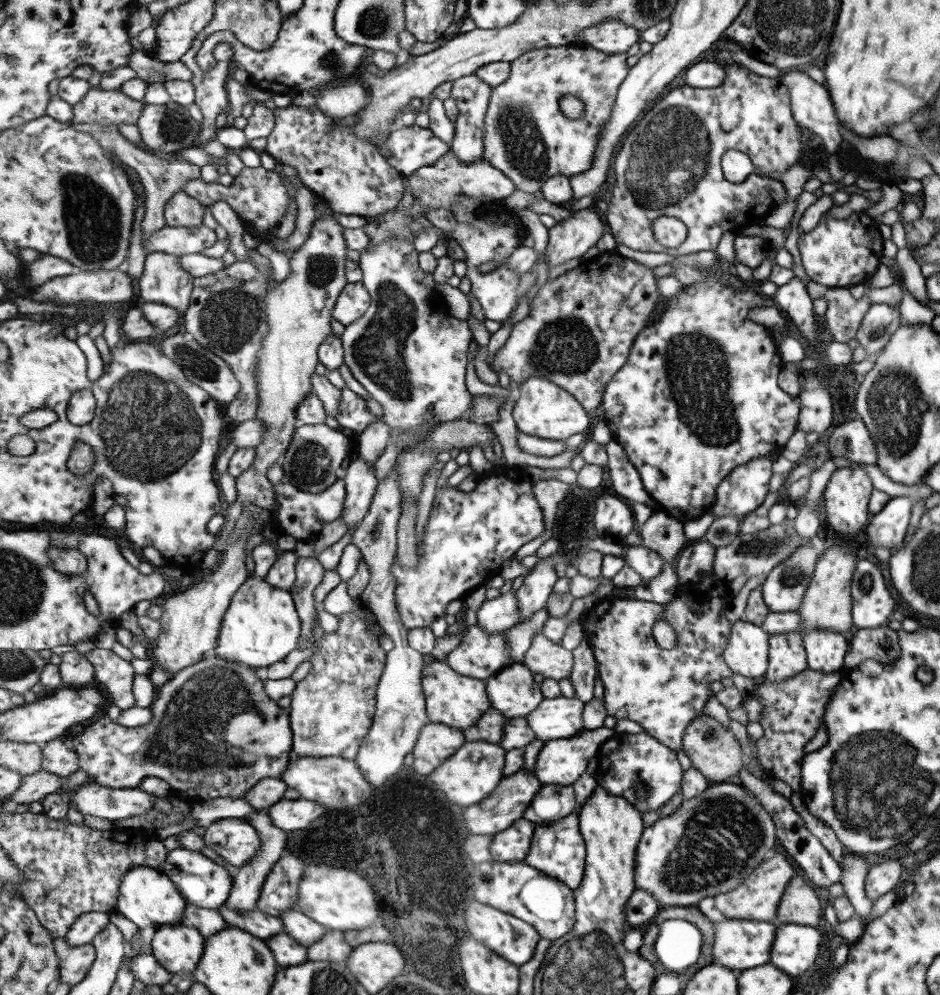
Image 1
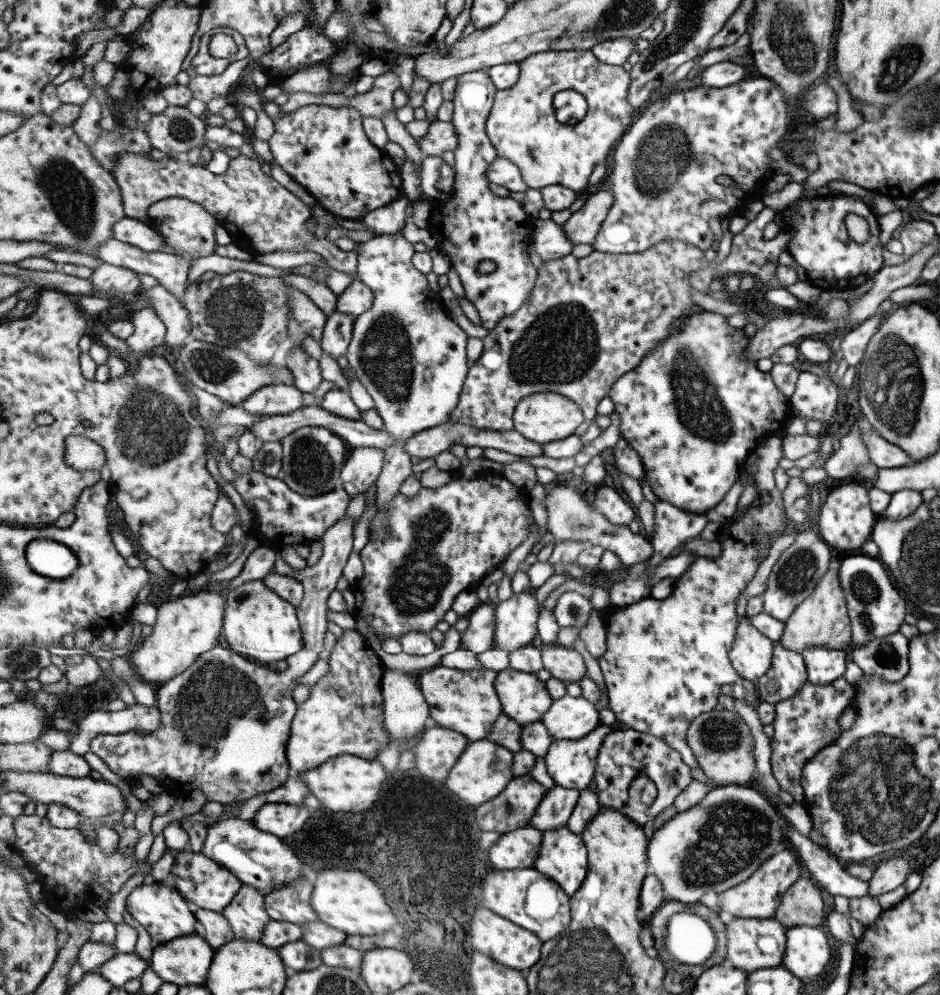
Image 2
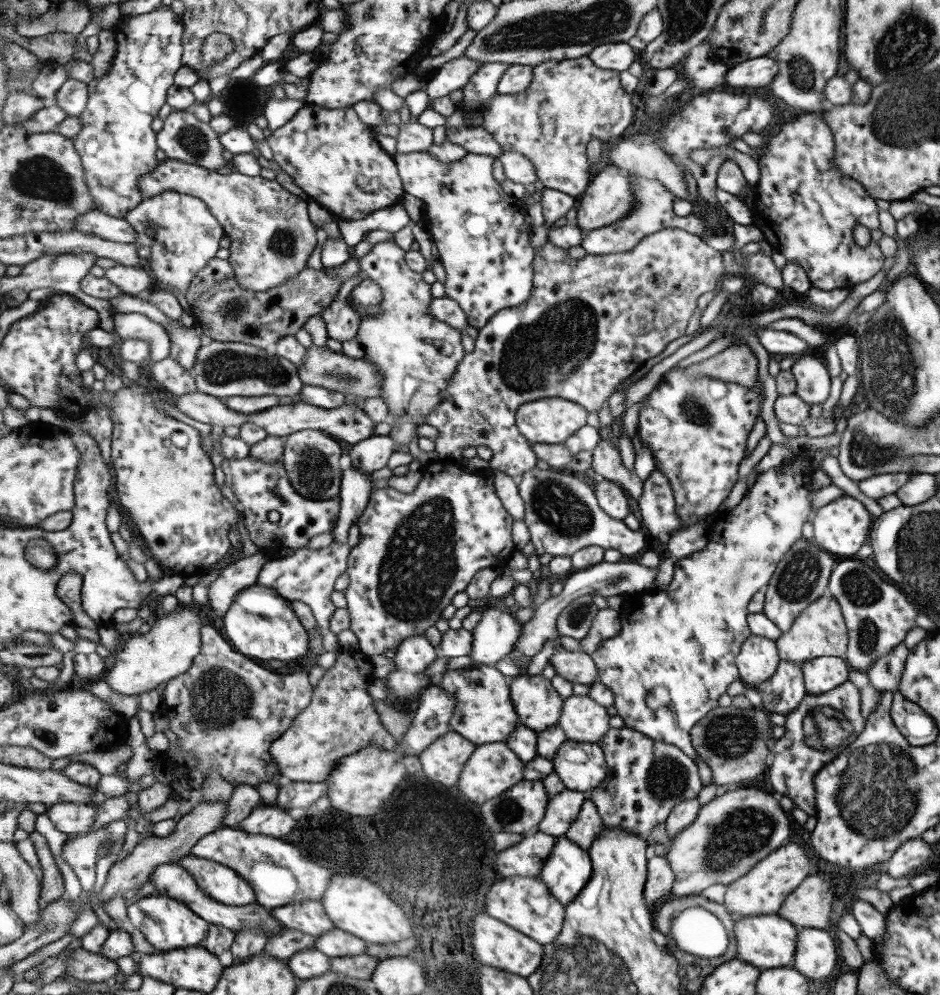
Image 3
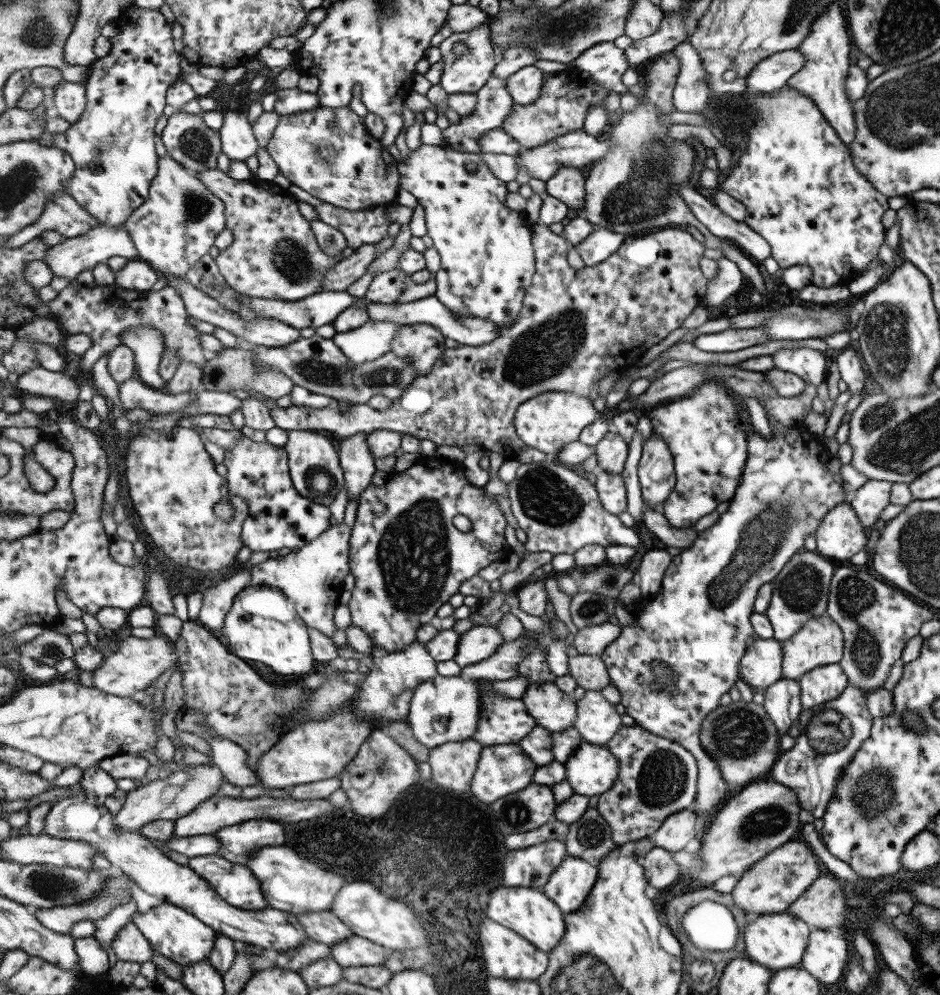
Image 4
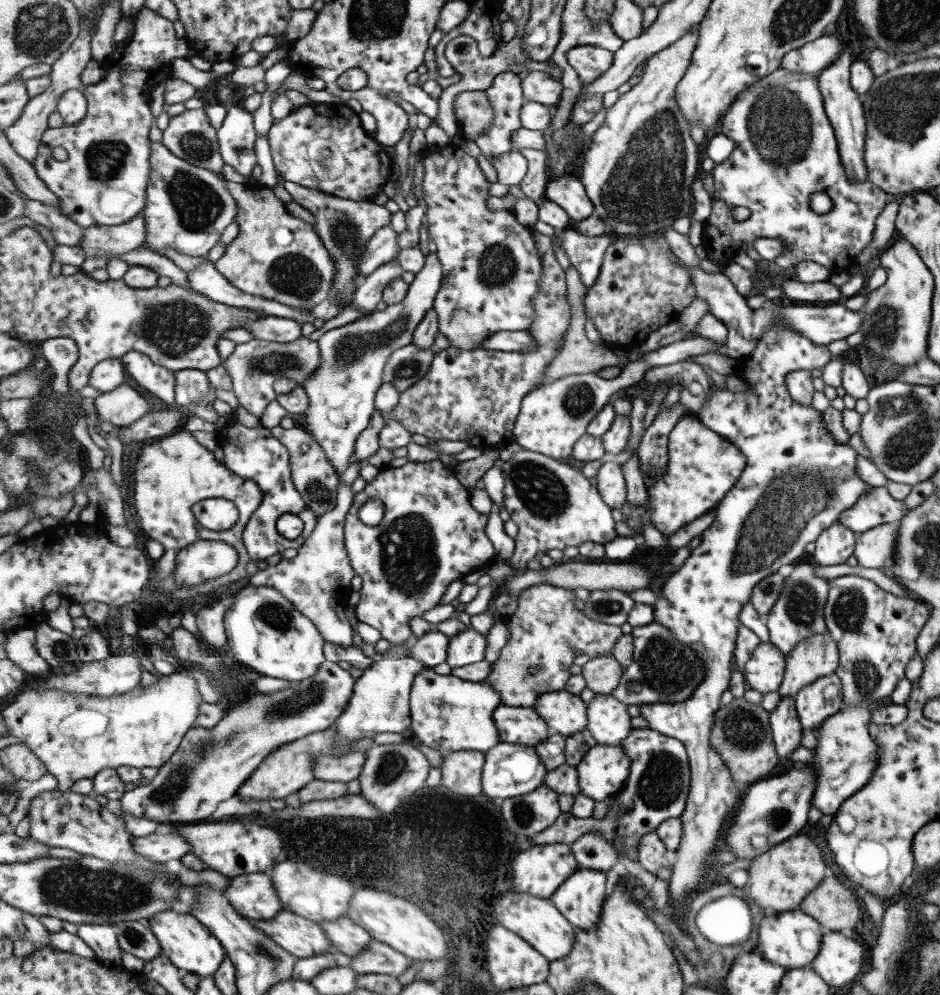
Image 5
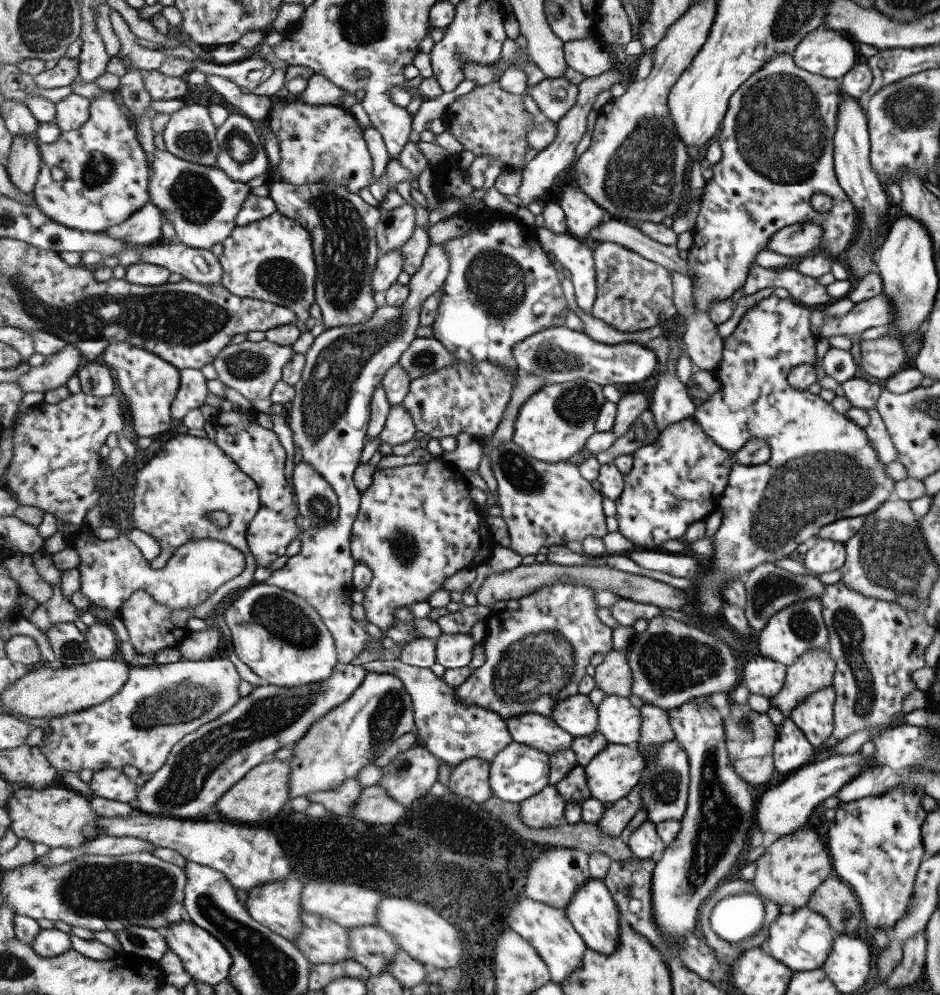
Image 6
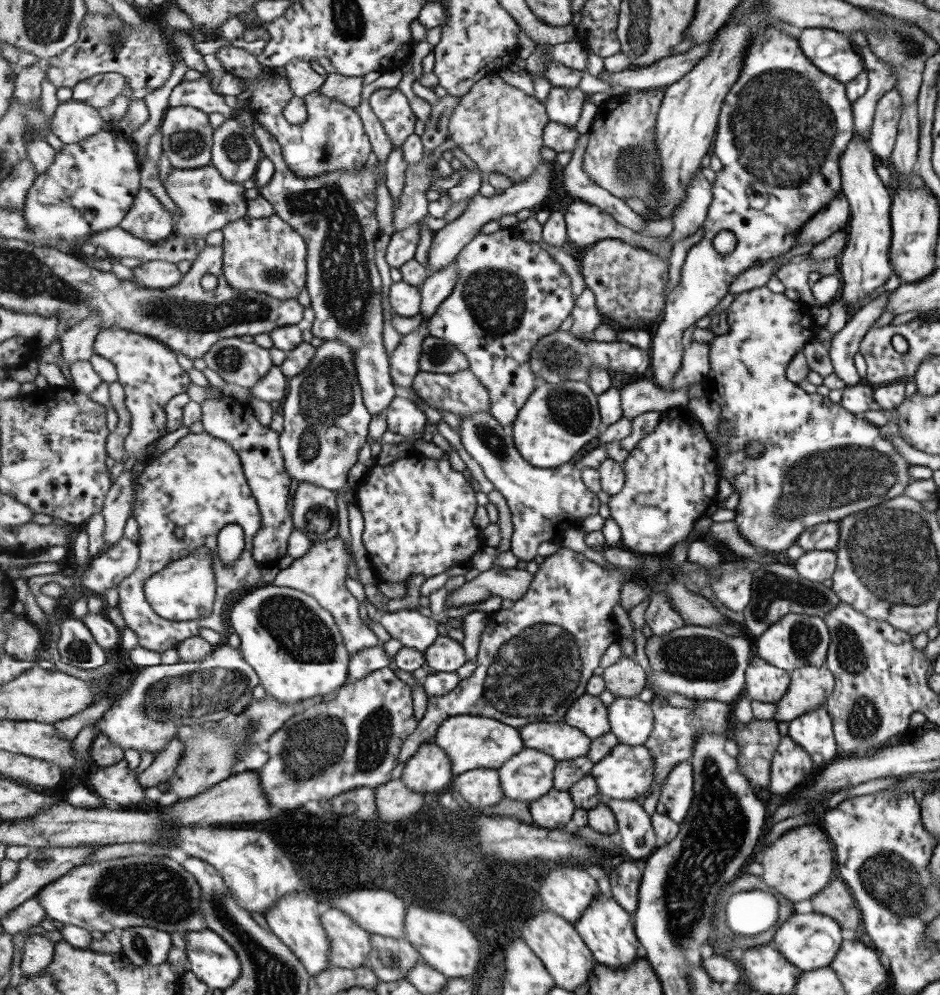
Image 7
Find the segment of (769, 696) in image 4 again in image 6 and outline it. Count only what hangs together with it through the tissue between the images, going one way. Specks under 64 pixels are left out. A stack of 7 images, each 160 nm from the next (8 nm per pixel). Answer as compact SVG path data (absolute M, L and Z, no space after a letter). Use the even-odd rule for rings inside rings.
M789 714L784 715L777 730L779 733L777 733L776 746L773 749L774 765L779 776L784 778L794 770L805 766L814 748L801 730L793 724Z

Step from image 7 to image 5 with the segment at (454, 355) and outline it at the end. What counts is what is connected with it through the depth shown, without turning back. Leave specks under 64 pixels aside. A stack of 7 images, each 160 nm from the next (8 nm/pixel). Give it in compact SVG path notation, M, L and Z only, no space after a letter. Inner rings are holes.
M416 344L396 350L389 358L385 378L383 378L384 384L391 382L399 393L417 385L417 382L429 374L437 352L431 348L421 348Z

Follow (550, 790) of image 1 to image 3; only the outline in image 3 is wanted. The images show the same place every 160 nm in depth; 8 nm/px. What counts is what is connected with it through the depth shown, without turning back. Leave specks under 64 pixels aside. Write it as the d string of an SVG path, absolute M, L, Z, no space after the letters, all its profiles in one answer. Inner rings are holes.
M565 788L550 798L547 812L540 822L539 830L553 837L567 834L571 825L577 820L586 801L585 794L573 789Z

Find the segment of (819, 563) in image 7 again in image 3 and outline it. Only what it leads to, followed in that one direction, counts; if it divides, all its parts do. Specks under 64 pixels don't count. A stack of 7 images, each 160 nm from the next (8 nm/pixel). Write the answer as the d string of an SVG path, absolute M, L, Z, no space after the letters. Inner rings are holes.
M842 495L840 498L831 500L829 504L817 508L813 513L812 541L825 552L832 554L837 559L854 558L855 552L859 550L859 546L868 540L868 532L873 516L869 515L865 510L863 503L858 502L851 496Z

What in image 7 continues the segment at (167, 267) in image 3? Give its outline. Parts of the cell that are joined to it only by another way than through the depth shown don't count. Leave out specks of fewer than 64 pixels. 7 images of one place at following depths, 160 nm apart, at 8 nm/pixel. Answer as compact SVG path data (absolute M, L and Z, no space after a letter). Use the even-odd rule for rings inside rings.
M207 166L204 168L193 170L175 170L169 174L167 180L164 182L169 196L177 203L182 212L181 218L176 223L176 235L183 235L187 238L207 238L213 230L223 230L229 222L235 222L243 216L248 214L248 199L246 196L246 189L241 183L236 183L227 180L215 166Z

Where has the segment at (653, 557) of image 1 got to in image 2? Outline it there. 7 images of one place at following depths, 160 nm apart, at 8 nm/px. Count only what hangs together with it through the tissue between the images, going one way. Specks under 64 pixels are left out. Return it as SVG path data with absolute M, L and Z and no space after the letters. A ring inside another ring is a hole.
M547 485L545 488L545 508L547 511L547 532L552 533L555 539L561 541L583 541L590 546L602 546L605 550L611 550L625 564L625 568L648 562L653 557L652 541L643 531L631 532L627 526L613 524L605 514L595 510L593 504L571 488L559 485L559 488L552 488Z

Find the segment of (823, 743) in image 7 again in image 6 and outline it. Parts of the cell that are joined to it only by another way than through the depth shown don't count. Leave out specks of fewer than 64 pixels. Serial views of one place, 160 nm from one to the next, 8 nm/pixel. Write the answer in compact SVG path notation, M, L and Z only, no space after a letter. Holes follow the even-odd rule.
M831 685L809 694L793 710L789 718L801 730L813 748L823 747L832 733L835 691Z

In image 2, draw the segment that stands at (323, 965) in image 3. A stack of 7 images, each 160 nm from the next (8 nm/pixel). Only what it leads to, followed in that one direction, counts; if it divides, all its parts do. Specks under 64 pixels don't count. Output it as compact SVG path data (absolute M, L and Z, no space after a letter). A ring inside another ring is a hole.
M303 940L287 943L279 951L291 972L315 970L324 964L322 950L309 946Z

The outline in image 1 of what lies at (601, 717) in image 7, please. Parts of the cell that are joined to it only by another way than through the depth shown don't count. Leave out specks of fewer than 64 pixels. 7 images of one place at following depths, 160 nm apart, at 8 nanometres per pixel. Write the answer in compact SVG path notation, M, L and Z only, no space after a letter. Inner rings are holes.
M521 662L489 677L486 683L492 706L507 718L530 715L546 699L533 673Z

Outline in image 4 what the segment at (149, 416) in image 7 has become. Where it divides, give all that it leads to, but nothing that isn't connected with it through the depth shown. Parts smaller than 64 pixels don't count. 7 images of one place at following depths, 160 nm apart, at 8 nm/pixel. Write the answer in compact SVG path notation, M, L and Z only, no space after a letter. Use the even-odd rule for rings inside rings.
M135 328L123 340L135 351L136 377L149 387L163 390L168 386L160 372L165 351L166 336L162 330Z

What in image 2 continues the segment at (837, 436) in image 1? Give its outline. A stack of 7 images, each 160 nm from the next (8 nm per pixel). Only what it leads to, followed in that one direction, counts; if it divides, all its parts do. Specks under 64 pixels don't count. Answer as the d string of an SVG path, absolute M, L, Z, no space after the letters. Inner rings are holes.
M874 431L863 432L861 441L866 447L870 462L875 464L877 468L899 468L903 465L916 463L912 462L912 458L906 456L900 448L885 441Z

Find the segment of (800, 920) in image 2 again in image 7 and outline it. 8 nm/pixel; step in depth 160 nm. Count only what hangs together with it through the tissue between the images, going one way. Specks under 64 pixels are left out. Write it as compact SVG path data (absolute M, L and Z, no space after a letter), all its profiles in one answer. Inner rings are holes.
M841 880L829 882L809 900L813 912L831 916L841 928L847 928L847 934L851 935L849 930L861 922L861 914L855 906L853 895Z

